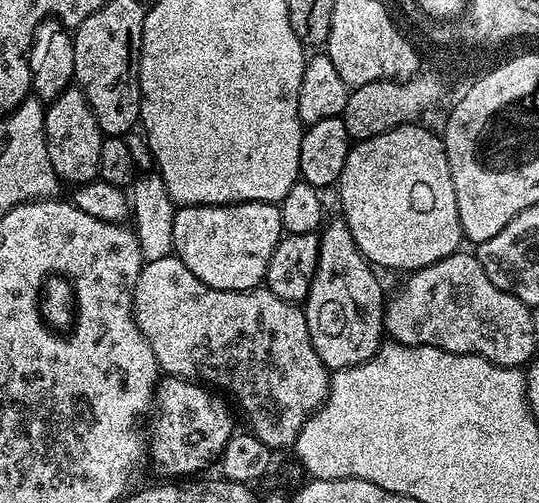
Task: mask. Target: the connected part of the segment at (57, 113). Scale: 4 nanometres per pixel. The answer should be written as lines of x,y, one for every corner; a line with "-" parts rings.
66,89
49,102
43,114
43,134
47,137
49,163
60,179
72,181
71,185
78,187
98,178
101,143
105,134
99,130
97,119
82,89

